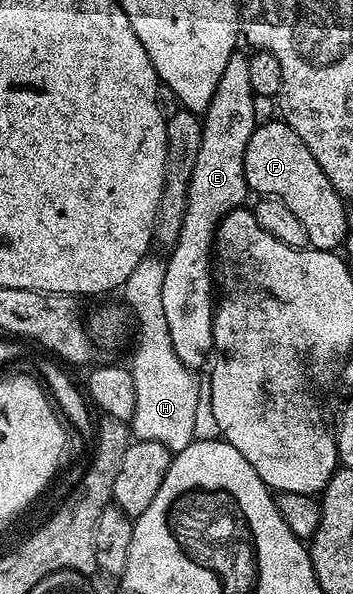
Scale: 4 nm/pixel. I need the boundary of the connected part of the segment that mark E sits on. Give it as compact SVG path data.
M235 51L231 59L227 59L223 75L219 75L219 87L215 87L215 95L201 122L199 159L195 159L195 171L191 171L183 227L179 227L179 239L168 252L169 257L164 258L163 316L167 319L171 347L175 347L179 363L194 371L204 370L213 352L213 273L215 277L217 227L232 209L242 208L246 204L245 196L251 193L243 171L243 155L247 155L247 143L259 123L255 119L255 94L248 62L244 52Z

